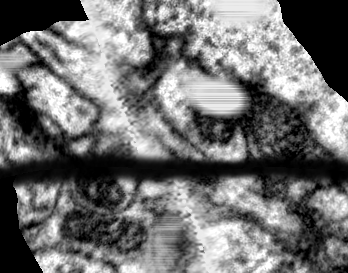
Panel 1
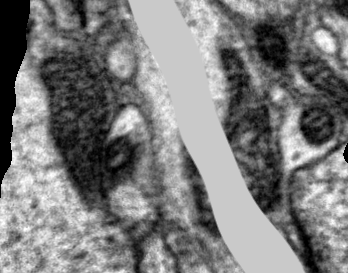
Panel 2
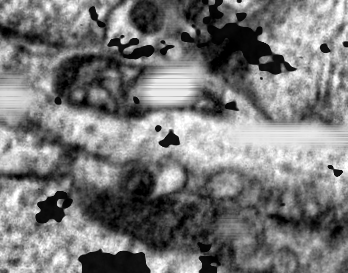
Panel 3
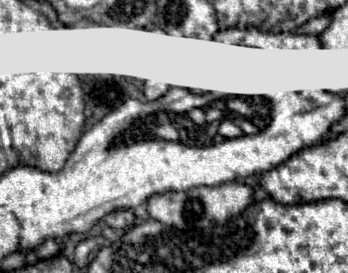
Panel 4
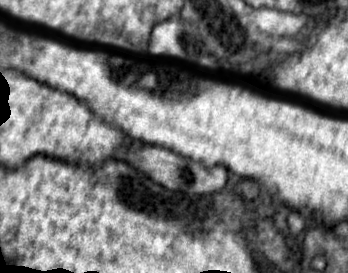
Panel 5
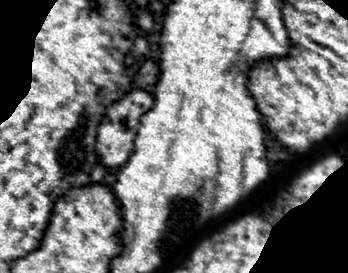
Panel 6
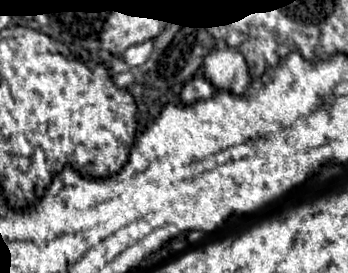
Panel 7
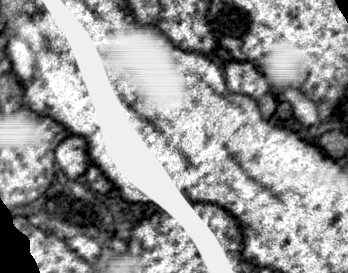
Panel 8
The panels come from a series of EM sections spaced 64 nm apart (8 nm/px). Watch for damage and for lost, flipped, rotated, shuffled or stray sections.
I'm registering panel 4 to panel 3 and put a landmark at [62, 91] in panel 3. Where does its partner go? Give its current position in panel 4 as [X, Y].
[266, 122]

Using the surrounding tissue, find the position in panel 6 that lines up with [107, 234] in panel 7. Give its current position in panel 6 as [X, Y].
[205, 36]

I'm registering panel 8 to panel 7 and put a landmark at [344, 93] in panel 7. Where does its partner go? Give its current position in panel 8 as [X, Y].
[49, 44]

